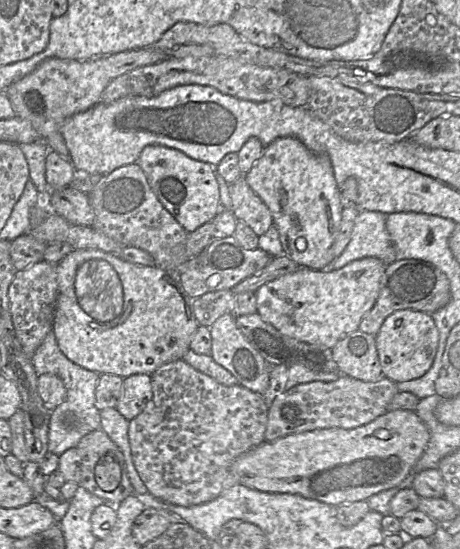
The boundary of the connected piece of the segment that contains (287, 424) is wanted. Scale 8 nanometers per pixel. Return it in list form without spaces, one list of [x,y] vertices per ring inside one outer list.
[[[340,375],[332,382],[313,381],[296,385],[277,396],[271,404],[265,440],[275,441],[316,429],[353,429],[366,425],[387,413],[398,393],[397,384],[385,376],[376,382],[365,382]]]

